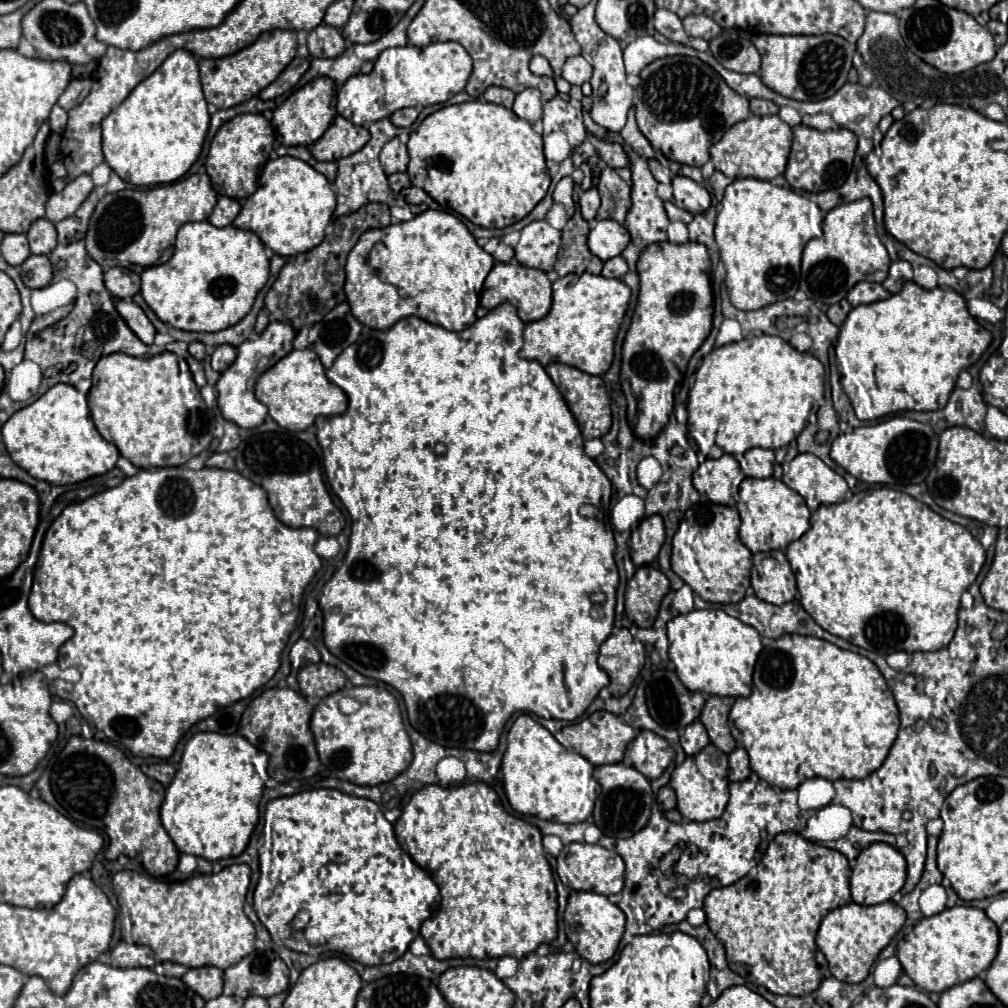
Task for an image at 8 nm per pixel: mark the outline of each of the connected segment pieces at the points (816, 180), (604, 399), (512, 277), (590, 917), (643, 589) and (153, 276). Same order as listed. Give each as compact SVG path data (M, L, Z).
M798 124L792 128L792 134L794 134L792 152L784 172L786 182L796 190L806 190L806 192L822 192L822 190L840 188L852 170L852 160L854 160L856 142L858 142L854 132L850 132L848 128L820 132L816 128Z
M558 362L548 364L546 372L552 378L552 382L558 386L560 394L564 396L570 412L574 414L574 418L576 418L576 422L582 430L584 440L604 436L610 430L610 424L612 424L612 410L610 410L610 396L608 396L608 390L604 386L602 378L586 374L586 372L582 372L574 366L568 366L568 364L558 364Z
M498 262L498 264L494 264L494 268L490 270L490 274L484 280L479 303L490 310L502 302L510 302L518 310L518 316L522 318L522 322L534 322L534 320L544 318L552 306L553 292L550 286L552 284L542 270L520 266L518 262L506 262L506 264Z
M572 892L568 898L566 912L564 912L564 924L566 924L566 928L564 928L566 936L574 944L576 952L592 964L602 964L616 954L620 938L624 934L626 918L624 918L624 912L602 894Z
M656 564L638 566L626 584L626 614L636 626L652 626L670 582Z
M188 222L178 230L174 254L166 264L142 272L142 298L168 326L186 332L220 332L240 322L266 284L270 262L264 244L250 230Z

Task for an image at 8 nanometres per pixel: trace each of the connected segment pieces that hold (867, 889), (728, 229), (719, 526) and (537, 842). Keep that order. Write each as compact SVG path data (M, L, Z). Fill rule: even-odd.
M874 842L870 848L862 850L860 856L856 858L856 866L852 868L850 876L851 898L856 904L882 904L894 898L896 892L906 882L906 860L902 852L886 842Z
M756 178L734 180L724 192L722 210L718 212L714 226L716 244L720 246L720 260L726 266L726 288L730 302L738 310L760 310L768 304L792 298L800 284L802 250L810 238L822 236L824 216L824 210L820 210L816 204L796 194L794 190L786 190Z
M698 502L684 514L680 528L672 540L672 570L702 600L716 604L740 602L750 586L752 552L738 538L740 516L736 508Z
M466 782L462 786L454 786L454 788L442 788L438 784L432 784L432 786L424 786L420 788L412 798L410 802L402 808L402 816L396 820L394 824L394 832L396 832L396 838L400 842L400 846L404 852L412 856L412 860L430 874L430 878L438 884L440 888L440 896L442 896L442 902L440 902L440 910L436 916L428 918L424 924L422 924L422 938L426 940L430 952L434 958L438 960L446 960L446 958L500 958L500 956L514 956L514 958L524 958L526 954L534 952L540 944L550 944L554 938L556 938L556 930L558 930L558 904L556 904L556 884L554 876L552 876L552 870L550 870L550 864L546 858L544 848L542 845L543 835L532 824L528 824L526 820L518 818L518 816L512 816L504 810L504 806L498 802L498 794L492 790L490 784L486 782Z

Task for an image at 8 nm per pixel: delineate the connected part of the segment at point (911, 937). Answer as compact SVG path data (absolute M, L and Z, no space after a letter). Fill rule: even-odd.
M954 906L944 912L922 918L914 930L898 942L896 958L912 982L926 992L944 992L950 986L976 978L984 972L998 952L998 928L974 906Z

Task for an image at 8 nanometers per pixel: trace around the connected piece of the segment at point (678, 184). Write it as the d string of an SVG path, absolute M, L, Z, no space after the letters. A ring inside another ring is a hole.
M674 176L672 186L674 186L674 204L678 208L684 208L692 214L700 214L710 206L710 194L702 184L686 176Z

